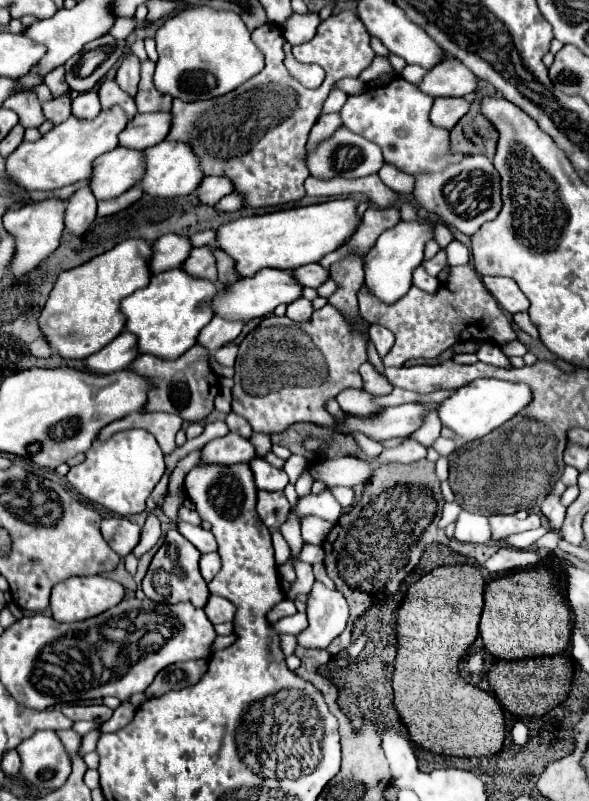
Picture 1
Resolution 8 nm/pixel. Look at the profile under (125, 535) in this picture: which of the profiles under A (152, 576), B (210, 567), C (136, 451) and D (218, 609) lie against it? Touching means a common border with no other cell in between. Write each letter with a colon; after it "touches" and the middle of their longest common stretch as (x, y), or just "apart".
A: apart
B: apart
C: touches (121, 516)
D: apart

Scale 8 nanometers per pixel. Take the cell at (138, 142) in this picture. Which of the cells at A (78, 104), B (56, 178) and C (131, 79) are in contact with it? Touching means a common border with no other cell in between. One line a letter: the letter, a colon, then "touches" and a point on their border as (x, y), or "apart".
A: apart
B: touches (122, 131)
C: apart

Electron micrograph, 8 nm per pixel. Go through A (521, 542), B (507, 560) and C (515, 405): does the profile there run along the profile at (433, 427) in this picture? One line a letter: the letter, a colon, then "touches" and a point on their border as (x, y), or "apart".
A: apart
B: apart
C: touches (439, 418)

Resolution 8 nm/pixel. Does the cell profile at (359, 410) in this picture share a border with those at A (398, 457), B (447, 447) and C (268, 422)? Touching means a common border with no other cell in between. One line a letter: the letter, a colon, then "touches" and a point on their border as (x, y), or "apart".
A: apart
B: apart
C: touches (348, 387)

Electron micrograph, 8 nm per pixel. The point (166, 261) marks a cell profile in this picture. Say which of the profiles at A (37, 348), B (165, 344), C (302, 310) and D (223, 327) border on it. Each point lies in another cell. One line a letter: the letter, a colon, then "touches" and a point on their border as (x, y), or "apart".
A: apart
B: touches (166, 269)
C: apart
D: apart

